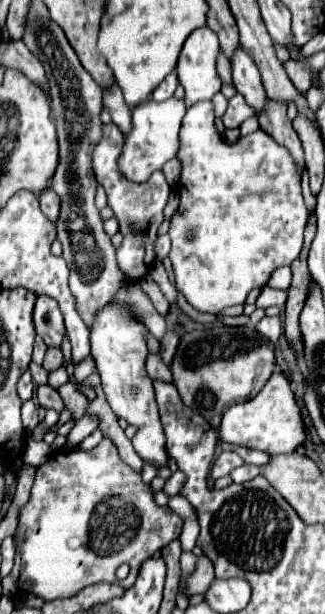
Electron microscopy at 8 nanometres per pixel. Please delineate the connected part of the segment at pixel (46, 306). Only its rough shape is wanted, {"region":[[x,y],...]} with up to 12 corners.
{"region":[[38,297],[36,333],[48,347],[62,347],[66,329],[52,297]]}

